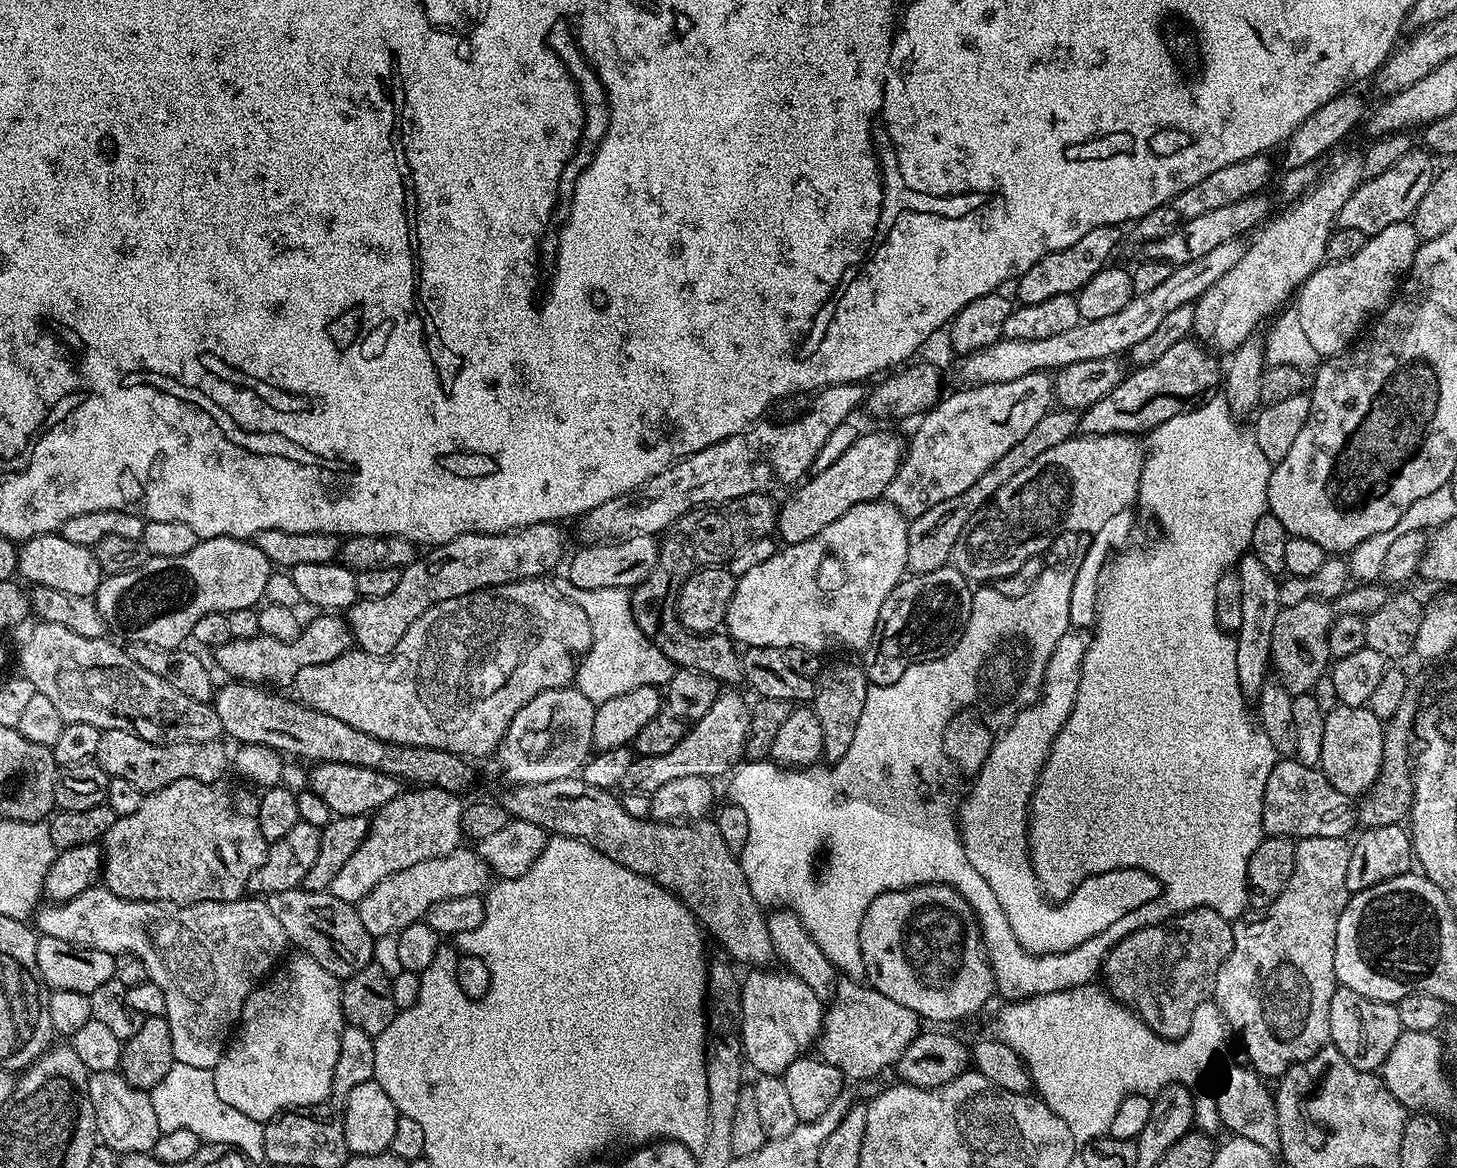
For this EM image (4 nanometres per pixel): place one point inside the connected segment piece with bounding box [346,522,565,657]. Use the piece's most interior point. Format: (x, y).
(471, 562)

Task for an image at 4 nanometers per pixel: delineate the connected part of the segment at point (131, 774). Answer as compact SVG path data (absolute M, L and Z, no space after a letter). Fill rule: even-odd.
M105 728L98 738L94 759L98 766L102 766L102 770L106 770L109 778L126 778L126 782L134 782L134 786L147 794L170 786L182 778L194 778L207 784L217 783L221 779L219 776L230 768L230 752L222 745L220 740L197 744L151 744L138 738L138 734Z

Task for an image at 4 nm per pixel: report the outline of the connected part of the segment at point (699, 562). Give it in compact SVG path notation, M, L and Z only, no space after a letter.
M766 492L758 494L746 494L742 498L734 498L727 500L724 504L714 504L702 508L693 508L692 511L686 513L682 518L678 518L668 527L667 532L663 533L660 540L660 553L658 554L658 562L656 568L650 570L650 574L637 586L631 589L631 602L633 616L637 620L638 626L644 635L653 640L658 636L660 628L656 630L654 624L660 622L660 600L666 594L679 594L682 586L688 581L699 568L711 568L713 566L727 565L738 550L742 550L742 546L746 546L750 542L754 542L763 536L772 536L776 532L776 514L778 511L777 501L772 501L773 497Z

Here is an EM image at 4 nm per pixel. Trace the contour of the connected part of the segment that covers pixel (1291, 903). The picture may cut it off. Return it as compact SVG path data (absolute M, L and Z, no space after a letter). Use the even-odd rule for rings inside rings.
M1306 838L1305 840L1296 840L1296 865L1294 866L1294 874L1290 878L1290 882L1286 882L1284 889L1276 895L1276 899L1267 905L1268 908L1264 912L1264 916L1260 916L1257 920L1248 920L1249 918L1241 918L1232 924L1232 949L1226 958L1226 962L1222 962L1222 966L1218 970L1218 978L1216 979L1216 990L1214 993L1214 1002L1220 1007L1220 1012L1224 1016L1225 1025L1233 1033L1240 1035L1240 1040L1244 1043L1244 1052L1248 1055L1247 1063L1264 1078L1279 1078L1283 1076L1287 1068L1292 1068L1296 1064L1306 1062L1314 1054L1318 1054L1323 1048L1329 1047L1330 1044L1330 1006L1331 996L1337 990L1336 983L1336 959L1334 958L1334 938L1336 937L1336 927L1338 926L1338 918L1342 914L1342 910L1346 906L1350 895L1346 886L1346 870L1350 866L1350 858L1352 857L1352 849L1349 841L1344 838Z

